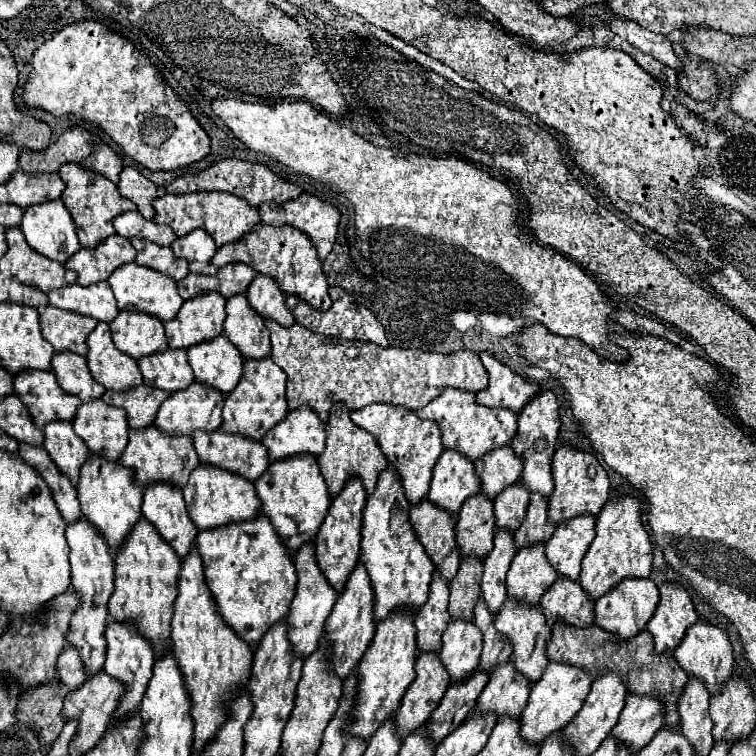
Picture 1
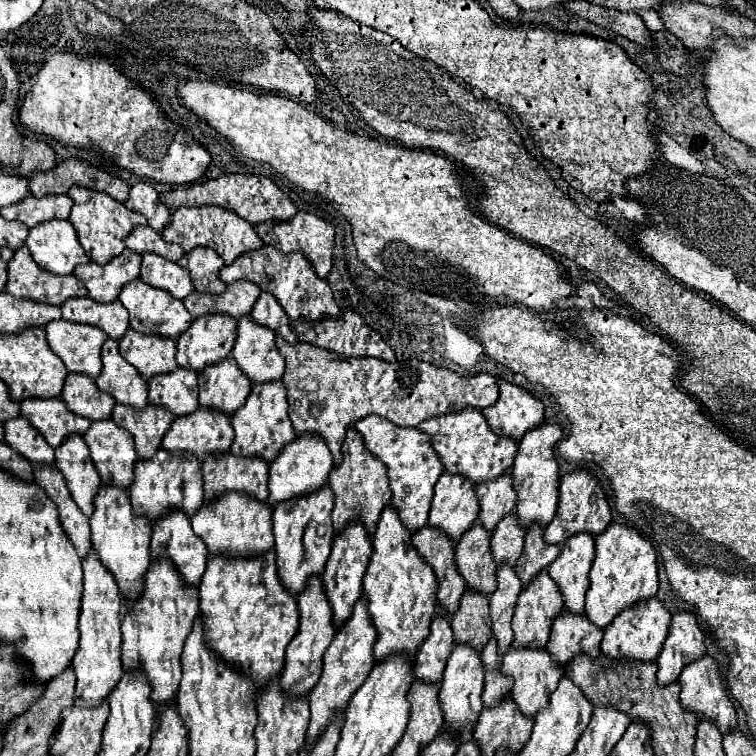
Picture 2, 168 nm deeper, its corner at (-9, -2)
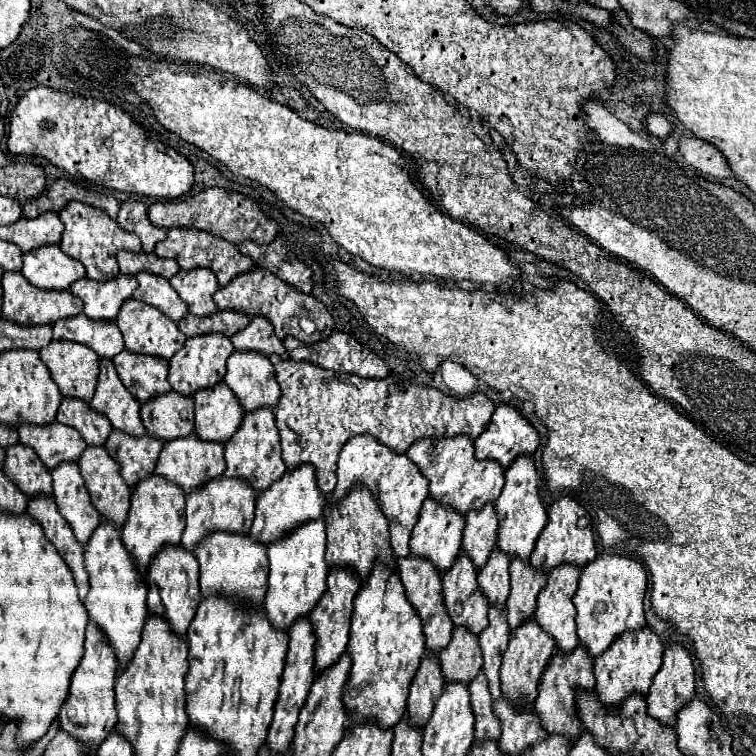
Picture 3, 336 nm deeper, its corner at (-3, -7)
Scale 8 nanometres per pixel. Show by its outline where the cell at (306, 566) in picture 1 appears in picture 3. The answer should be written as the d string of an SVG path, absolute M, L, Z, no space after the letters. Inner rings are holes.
M301 616L293 622L293 626L289 628L289 652L287 652L287 658L285 658L285 670L283 670L283 676L281 676L281 686L279 686L279 698L275 702L275 708L273 708L273 722L269 726L269 736L267 736L267 742L269 742L269 748L271 748L271 754L279 754L283 750L287 750L287 746L291 744L293 740L293 728L297 724L297 716L299 716L299 710L303 708L305 700L307 700L307 694L311 690L311 684L315 680L315 632L313 632L313 626L309 622L307 616Z

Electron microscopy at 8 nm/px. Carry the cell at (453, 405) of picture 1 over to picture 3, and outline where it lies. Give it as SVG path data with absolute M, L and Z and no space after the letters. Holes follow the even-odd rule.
M467 434L453 438L415 440L409 446L407 456L419 466L421 474L429 480L429 496L447 506L453 506L461 514L483 508L483 504L493 502L501 494L501 488L505 484L505 468L497 460L475 458L473 438Z

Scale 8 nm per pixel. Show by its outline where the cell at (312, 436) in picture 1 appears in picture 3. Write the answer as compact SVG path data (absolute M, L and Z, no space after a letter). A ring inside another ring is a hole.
M299 464L295 470L289 470L279 480L275 480L275 484L271 484L265 492L259 492L257 506L255 506L255 520L251 526L251 538L257 538L257 542L269 544L281 538L291 528L307 520L321 518L323 502L325 498L317 486L315 468L311 464Z

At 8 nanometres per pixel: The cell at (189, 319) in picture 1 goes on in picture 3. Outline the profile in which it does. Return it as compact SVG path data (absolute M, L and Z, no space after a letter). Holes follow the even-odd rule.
M209 332L207 336L195 336L195 338L187 338L185 346L169 360L169 382L171 388L193 396L197 390L219 384L225 376L225 360L231 356L233 352L233 344L229 336L223 336L219 332Z

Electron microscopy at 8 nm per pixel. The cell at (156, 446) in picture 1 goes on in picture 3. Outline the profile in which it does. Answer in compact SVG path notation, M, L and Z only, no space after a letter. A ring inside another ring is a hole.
M151 474L149 478L139 480L131 492L131 508L127 520L123 524L123 542L135 562L139 562L139 572L145 574L147 564L151 558L165 546L165 544L179 544L179 536L183 534L183 508L185 508L183 488L171 484L167 478L159 474Z

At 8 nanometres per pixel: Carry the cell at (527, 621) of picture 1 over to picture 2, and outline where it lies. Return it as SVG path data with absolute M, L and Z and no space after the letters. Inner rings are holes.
M509 649L507 655L503 655L501 659L501 673L513 677L515 683L511 689L511 699L525 717L535 717L537 711L547 707L549 695L557 689L557 683L563 677L563 669L555 667L551 655L545 649L521 649L521 651Z

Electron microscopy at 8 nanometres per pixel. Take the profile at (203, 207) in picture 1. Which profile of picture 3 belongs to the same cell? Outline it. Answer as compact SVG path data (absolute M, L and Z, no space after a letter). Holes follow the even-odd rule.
M185 226L169 228L167 230L167 238L155 246L155 254L163 256L163 258L177 260L177 264L183 270L193 270L193 268L199 268L199 266L211 268L215 272L217 280L219 280L219 286L225 286L233 276L249 272L249 270L255 268L255 262L249 256L243 256L233 242L229 242L229 240L225 240L221 236L215 236L211 232L185 228Z

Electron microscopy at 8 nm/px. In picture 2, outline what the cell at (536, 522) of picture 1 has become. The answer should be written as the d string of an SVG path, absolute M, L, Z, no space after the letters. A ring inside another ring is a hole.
M531 525L527 529L525 547L515 567L517 577L521 579L523 587L527 587L545 567L549 567L561 551L559 545L547 545L541 535L543 535L543 529L539 525Z

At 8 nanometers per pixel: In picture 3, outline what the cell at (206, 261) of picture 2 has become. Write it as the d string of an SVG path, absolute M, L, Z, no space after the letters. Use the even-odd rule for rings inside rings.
M209 268L179 270L169 282L177 290L181 300L189 306L191 314L209 316L217 310L217 304L213 302L213 292L219 288L219 284L217 276Z

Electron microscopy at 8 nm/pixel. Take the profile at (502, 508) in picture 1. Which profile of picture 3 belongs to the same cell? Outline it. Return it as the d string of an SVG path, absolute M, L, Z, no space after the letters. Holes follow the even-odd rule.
M495 546L489 554L489 560L479 570L477 576L477 582L485 596L489 598L489 602L499 608L505 606L505 600L509 596L509 562L511 556L505 556L503 550Z

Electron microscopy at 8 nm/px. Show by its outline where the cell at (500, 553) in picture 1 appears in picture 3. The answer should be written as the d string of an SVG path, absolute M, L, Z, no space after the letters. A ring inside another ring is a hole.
M491 604L489 608L489 626L479 634L479 644L483 650L483 672L489 682L489 690L493 700L501 696L501 684L499 684L499 668L501 668L501 656L509 642L509 624L507 624L507 612L501 608L495 608Z

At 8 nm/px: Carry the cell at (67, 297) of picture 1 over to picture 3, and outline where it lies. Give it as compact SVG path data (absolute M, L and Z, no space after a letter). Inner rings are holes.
M85 314L57 320L53 324L53 338L85 344L101 358L113 358L125 348L123 334L119 332L115 322L91 320Z

